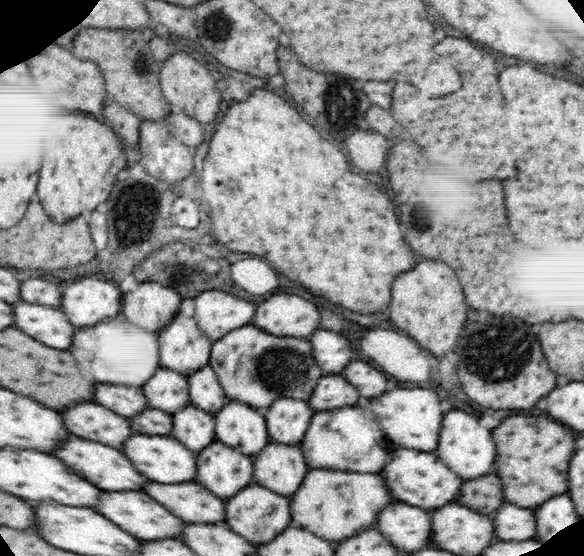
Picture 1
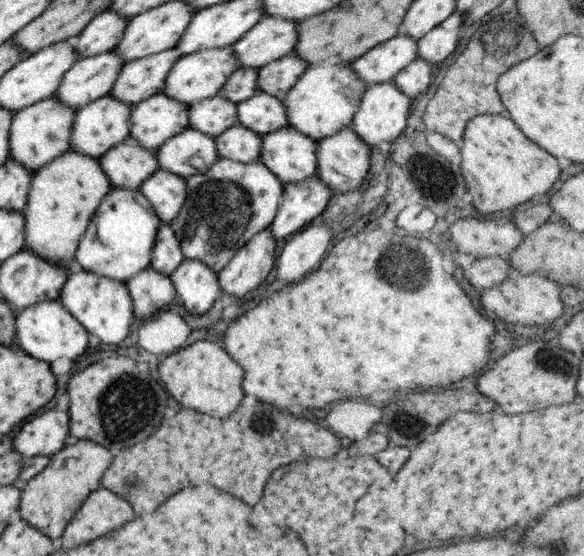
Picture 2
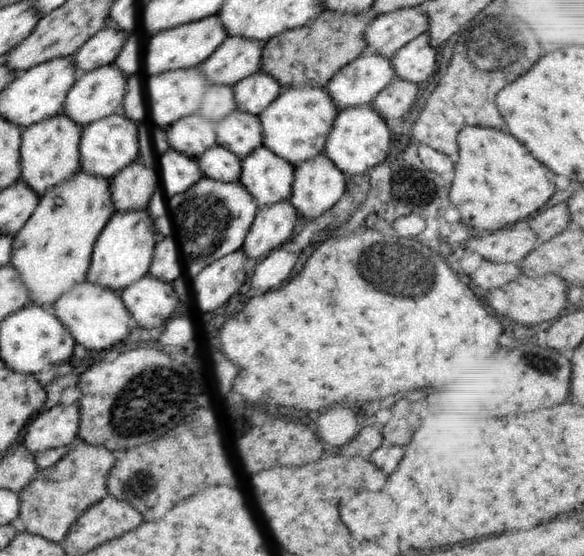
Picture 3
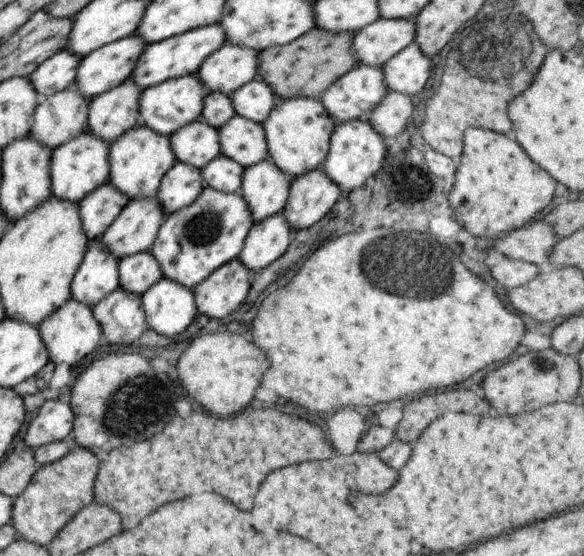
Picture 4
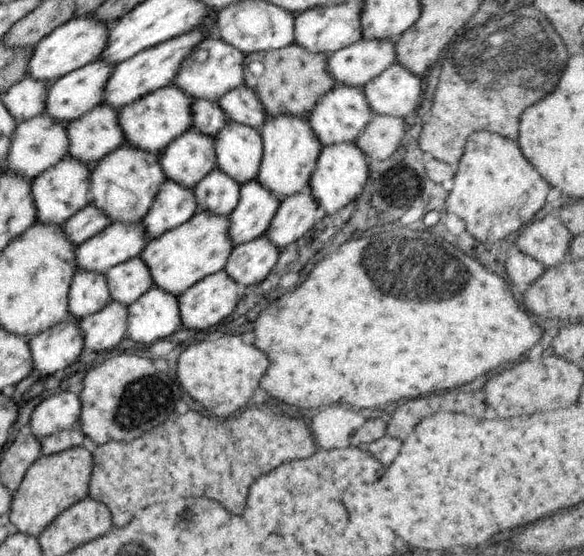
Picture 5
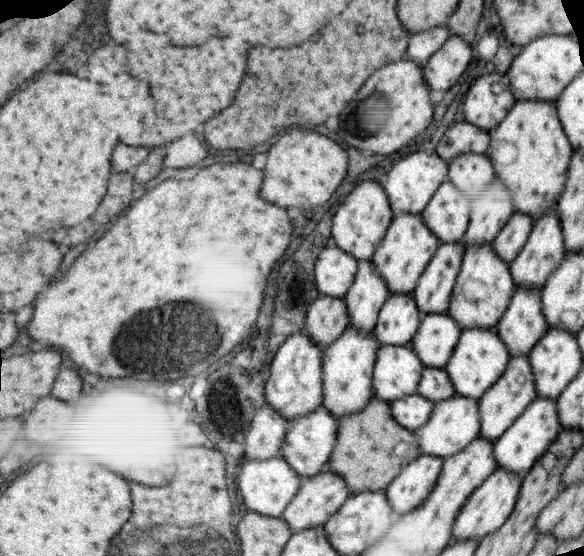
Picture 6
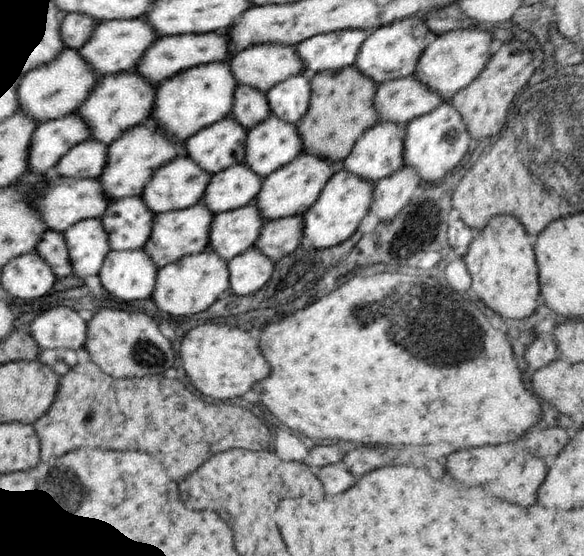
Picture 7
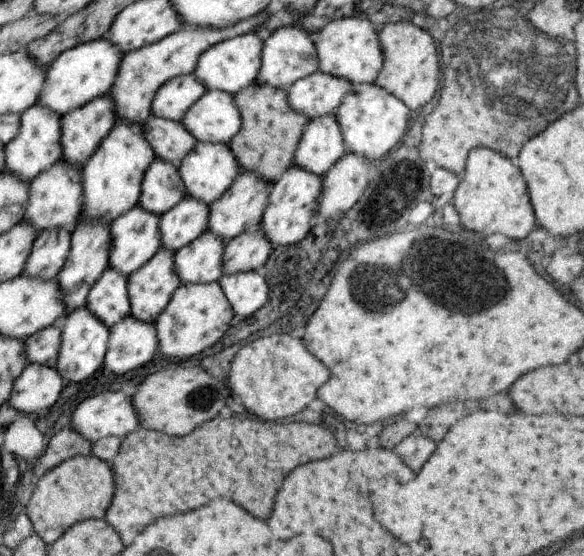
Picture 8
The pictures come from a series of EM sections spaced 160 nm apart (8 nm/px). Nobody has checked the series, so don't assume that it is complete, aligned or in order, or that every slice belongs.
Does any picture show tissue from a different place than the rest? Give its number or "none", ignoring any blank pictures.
none

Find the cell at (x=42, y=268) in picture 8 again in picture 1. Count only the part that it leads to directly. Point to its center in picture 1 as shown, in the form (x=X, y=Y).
(x=281, y=468)

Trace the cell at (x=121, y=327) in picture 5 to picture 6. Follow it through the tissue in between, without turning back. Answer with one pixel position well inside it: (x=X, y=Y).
(x=461, y=136)

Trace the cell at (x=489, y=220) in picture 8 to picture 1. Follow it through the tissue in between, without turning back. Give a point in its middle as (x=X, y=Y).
(x=78, y=168)

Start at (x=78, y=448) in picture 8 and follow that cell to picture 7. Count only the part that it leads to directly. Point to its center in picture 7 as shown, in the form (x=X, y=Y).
(x=19, y=346)

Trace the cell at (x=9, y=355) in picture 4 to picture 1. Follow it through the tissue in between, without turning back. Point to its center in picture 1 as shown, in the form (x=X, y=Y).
(x=465, y=446)

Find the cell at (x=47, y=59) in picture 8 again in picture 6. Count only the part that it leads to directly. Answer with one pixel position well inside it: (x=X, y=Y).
(x=498, y=555)

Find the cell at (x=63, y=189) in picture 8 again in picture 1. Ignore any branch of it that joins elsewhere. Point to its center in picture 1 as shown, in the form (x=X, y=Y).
(x=190, y=501)

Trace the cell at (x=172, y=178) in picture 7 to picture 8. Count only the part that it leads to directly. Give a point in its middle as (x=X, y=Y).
(x=136, y=235)

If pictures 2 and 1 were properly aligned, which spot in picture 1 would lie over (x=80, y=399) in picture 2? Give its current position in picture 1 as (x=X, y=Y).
(x=518, y=387)

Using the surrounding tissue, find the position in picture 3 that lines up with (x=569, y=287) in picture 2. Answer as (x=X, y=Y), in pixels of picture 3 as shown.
(x=563, y=290)

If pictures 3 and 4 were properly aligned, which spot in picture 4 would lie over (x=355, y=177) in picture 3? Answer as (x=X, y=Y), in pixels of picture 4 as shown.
(x=365, y=175)

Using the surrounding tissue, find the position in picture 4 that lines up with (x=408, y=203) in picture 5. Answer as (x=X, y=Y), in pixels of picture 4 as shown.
(x=410, y=200)

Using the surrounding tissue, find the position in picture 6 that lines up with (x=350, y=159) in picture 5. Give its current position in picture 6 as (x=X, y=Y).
(x=281, y=420)

